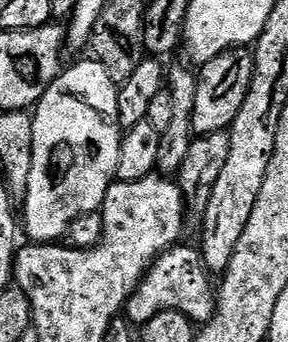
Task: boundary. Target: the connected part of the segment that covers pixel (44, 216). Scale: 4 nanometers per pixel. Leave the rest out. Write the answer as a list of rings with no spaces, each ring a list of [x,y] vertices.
[[[88,58],[88,61],[67,67],[46,88],[34,107],[34,164],[30,164],[30,184],[22,203],[22,226],[28,229],[33,243],[52,244],[63,239],[74,220],[83,214],[99,211],[104,197],[116,178],[119,162],[118,135],[122,127],[118,116],[118,85],[108,76],[105,66]]]

